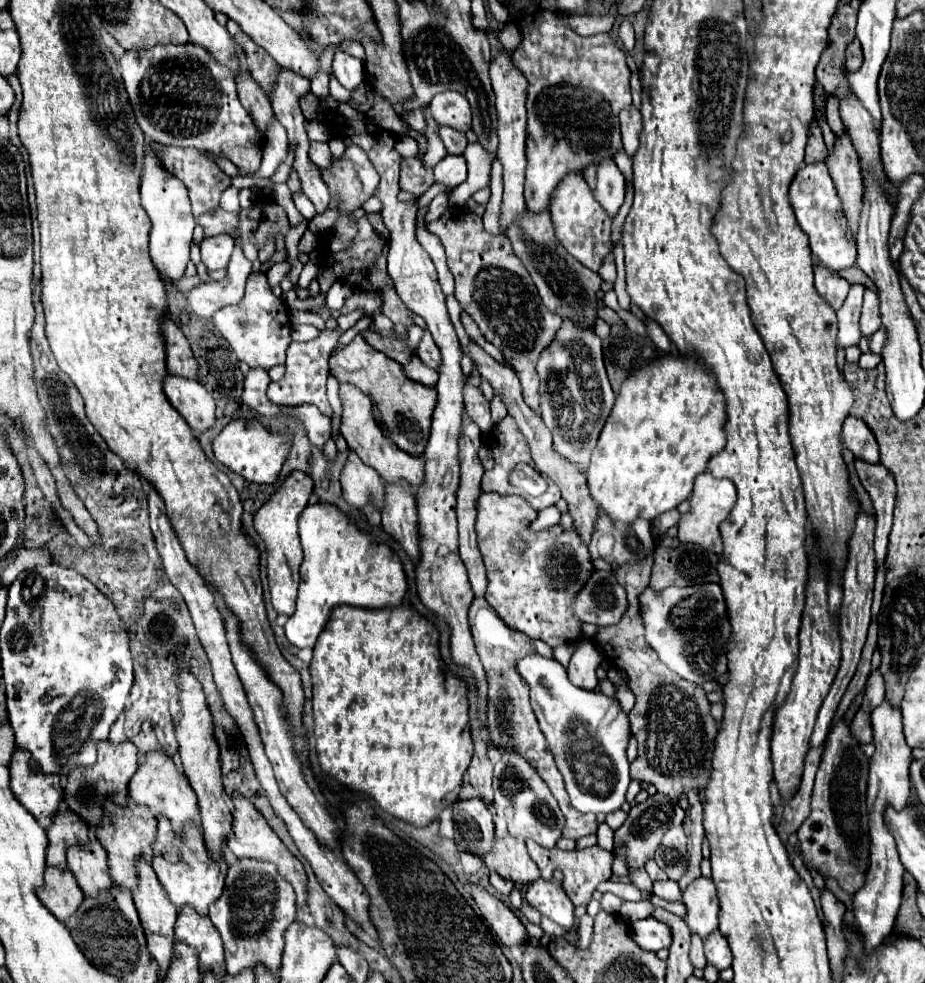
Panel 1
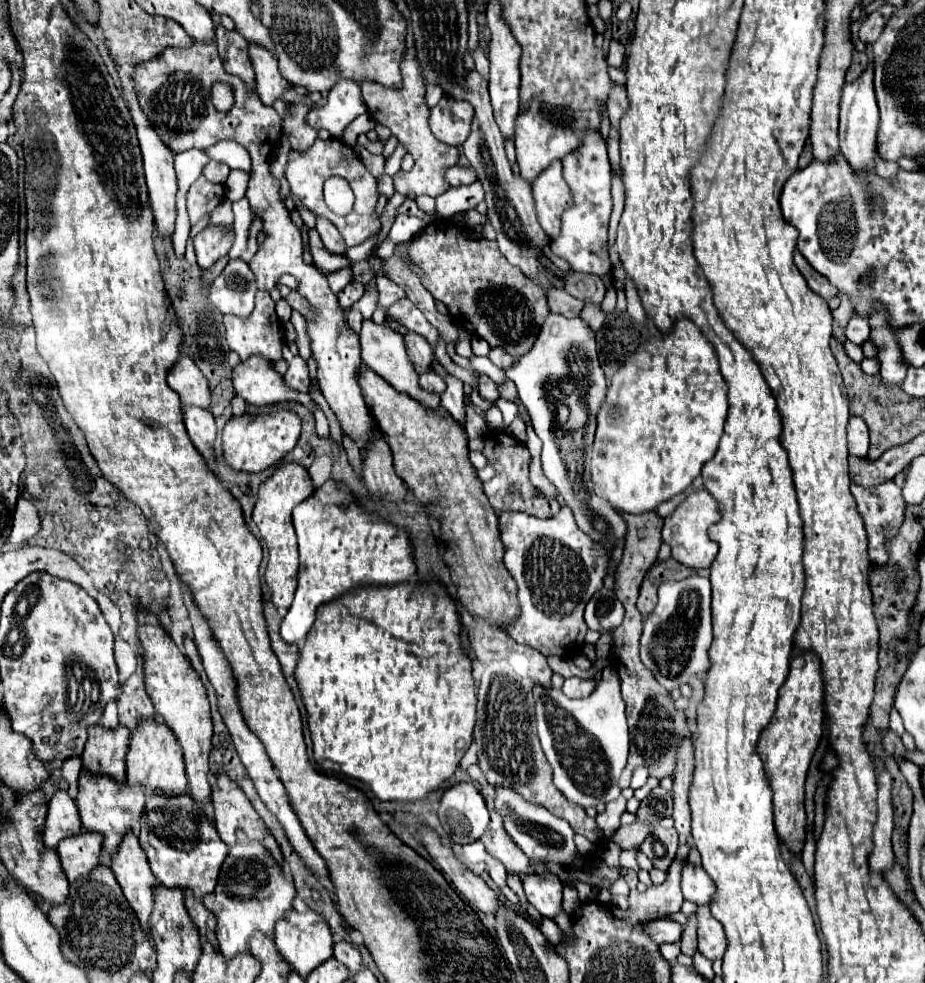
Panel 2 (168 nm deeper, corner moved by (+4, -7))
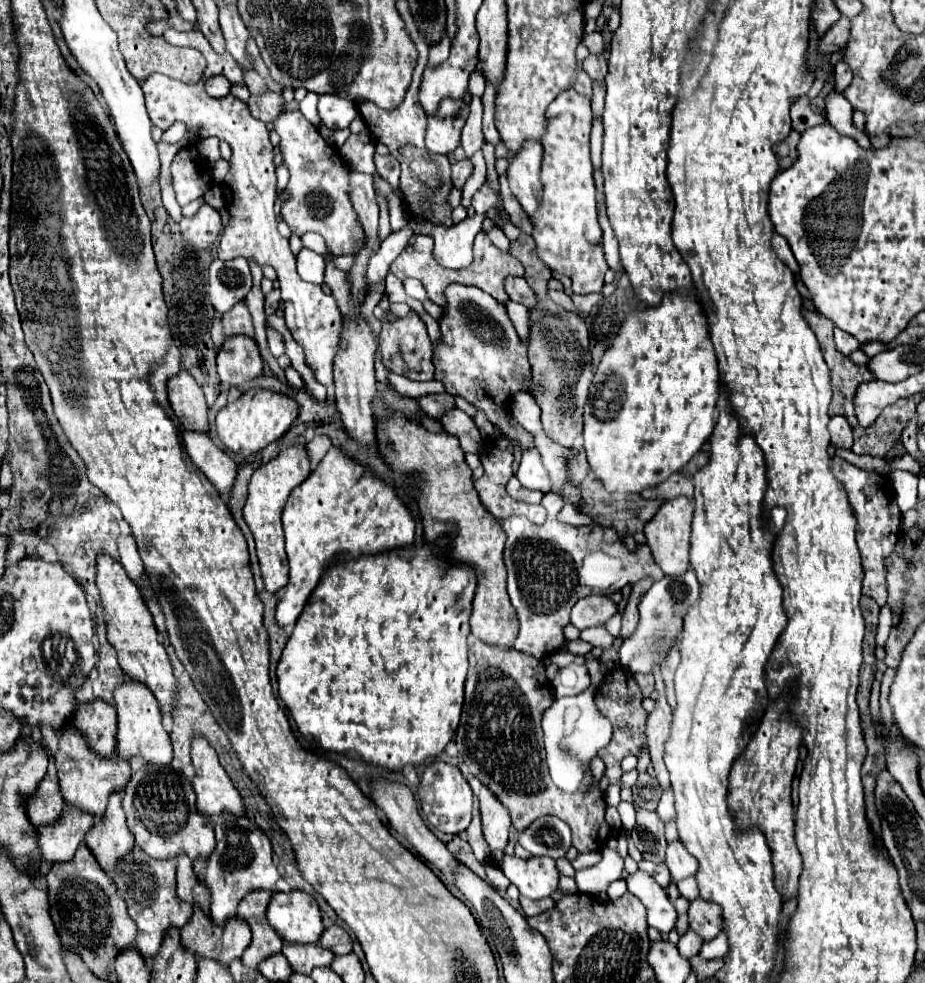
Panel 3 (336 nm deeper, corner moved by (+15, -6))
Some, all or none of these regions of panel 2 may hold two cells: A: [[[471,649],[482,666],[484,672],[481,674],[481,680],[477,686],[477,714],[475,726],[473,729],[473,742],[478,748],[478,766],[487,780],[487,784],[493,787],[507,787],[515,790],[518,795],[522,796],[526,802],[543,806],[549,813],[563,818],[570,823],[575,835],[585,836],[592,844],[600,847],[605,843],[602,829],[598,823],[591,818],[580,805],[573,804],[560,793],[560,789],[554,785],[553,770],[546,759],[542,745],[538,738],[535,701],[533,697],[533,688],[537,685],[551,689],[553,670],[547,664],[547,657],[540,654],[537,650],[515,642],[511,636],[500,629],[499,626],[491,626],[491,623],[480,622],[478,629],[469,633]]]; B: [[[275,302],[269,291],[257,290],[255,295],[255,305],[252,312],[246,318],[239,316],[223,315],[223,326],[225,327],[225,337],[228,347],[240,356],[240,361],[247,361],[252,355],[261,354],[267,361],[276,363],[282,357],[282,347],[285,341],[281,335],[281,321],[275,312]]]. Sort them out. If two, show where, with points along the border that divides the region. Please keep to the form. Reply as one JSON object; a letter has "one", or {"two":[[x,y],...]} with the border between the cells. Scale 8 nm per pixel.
{"A":"one","B":"one"}

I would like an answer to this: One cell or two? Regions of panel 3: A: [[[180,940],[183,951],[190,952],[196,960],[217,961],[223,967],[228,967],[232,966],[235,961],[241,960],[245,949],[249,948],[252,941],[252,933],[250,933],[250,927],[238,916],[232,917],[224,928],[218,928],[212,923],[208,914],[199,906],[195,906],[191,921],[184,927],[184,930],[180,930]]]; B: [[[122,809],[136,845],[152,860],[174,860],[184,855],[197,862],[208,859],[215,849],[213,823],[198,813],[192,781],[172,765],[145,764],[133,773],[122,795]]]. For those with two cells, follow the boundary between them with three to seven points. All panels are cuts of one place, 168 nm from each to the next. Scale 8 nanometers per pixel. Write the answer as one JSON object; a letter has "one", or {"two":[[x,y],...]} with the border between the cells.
{"A":"one","B":"one"}

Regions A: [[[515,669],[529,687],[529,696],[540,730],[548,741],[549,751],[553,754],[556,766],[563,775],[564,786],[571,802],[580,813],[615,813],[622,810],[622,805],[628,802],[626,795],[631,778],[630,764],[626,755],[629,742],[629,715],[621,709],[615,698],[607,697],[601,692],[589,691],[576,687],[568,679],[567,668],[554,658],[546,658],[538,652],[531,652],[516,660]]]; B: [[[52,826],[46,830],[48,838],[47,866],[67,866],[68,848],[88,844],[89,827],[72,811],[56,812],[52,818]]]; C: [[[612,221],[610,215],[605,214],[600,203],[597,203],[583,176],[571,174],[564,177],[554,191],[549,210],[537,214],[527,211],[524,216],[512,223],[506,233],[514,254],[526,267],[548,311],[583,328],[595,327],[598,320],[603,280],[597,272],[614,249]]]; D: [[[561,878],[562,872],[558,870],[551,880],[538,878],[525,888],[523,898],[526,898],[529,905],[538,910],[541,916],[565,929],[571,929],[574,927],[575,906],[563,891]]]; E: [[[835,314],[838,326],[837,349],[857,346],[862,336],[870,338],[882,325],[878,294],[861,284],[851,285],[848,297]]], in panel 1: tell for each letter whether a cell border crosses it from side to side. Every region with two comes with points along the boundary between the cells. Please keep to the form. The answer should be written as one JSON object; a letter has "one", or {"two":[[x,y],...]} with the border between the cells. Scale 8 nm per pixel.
{"A":"one","B":"one","C":{"two":[[549,210],[555,237],[560,245],[569,254],[596,272]]},"D":"one","E":{"two":[[865,287],[858,319],[859,329],[863,335]]}}

